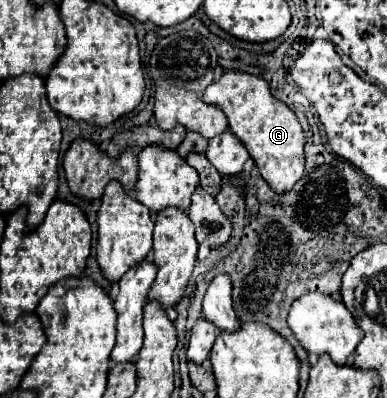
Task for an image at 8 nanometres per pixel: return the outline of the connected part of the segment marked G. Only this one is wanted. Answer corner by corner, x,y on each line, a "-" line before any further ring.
224,70
224,74
206,88
206,104
216,104
228,118
230,130
244,142
260,174
276,192
286,192
304,172
304,130
296,114
270,92
268,82
242,70

